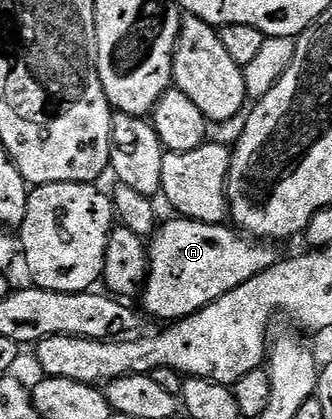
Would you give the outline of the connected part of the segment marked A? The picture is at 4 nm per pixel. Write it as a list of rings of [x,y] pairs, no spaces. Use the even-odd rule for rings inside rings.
[[[173,219],[167,224],[159,223],[149,237],[150,267],[146,270],[146,287],[140,293],[141,311],[158,320],[166,320],[162,322],[182,320],[204,310],[204,306],[236,290],[236,286],[268,270],[280,259],[273,243],[251,243],[245,235],[226,224]]]

